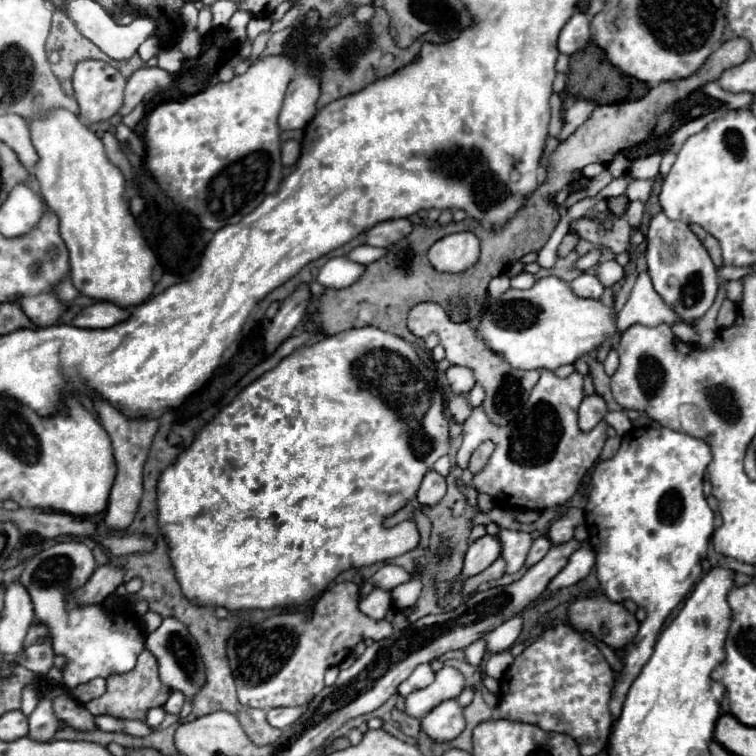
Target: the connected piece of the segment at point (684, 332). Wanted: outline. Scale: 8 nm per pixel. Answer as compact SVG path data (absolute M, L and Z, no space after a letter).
M679 322L672 325L671 329L679 340L695 345L699 343L699 336L690 325Z

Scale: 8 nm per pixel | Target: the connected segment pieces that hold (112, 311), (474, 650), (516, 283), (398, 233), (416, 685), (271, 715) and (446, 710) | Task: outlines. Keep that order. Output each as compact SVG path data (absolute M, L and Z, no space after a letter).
M97 301L91 307L83 309L75 319L75 327L87 327L87 329L109 329L111 325L123 323L131 317L131 313L115 303L109 301Z
M479 639L479 641L471 643L471 645L465 649L467 663L471 663L471 665L479 665L483 653L485 653L485 639Z
M521 273L521 275L511 279L511 287L513 289L531 289L533 283L535 283L535 277L531 273Z
M391 219L381 221L373 225L369 231L365 231L365 245L371 247L389 247L395 241L407 237L411 233L413 223L409 219Z
M419 665L401 685L399 685L399 695L407 697L409 693L413 693L415 689L425 689L429 683L433 683L435 673L431 671L429 665Z
M287 707L287 709L269 709L267 711L267 723L277 729L285 729L291 723L295 723L303 715L305 707Z
M455 699L443 701L421 719L421 729L433 741L451 741L463 731L463 709Z

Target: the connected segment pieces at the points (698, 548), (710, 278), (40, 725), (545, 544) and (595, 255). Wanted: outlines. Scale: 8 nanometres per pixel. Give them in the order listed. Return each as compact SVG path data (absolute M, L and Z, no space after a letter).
M641 427L623 435L621 449L613 459L595 465L585 523L589 541L597 551L597 579L611 601L631 599L647 613L639 635L623 653L625 671L619 675L611 697L615 719L629 685L649 661L665 619L701 575L699 563L715 529L713 511L703 495L703 475L709 461L711 451L703 439L667 427Z
M657 213L649 223L645 259L649 265L649 277L653 279L653 287L661 299L683 321L697 323L713 305L721 277L717 275L707 249L695 237L695 233L691 233L683 221L671 221L665 217L665 213Z
M43 685L43 697L37 709L29 715L29 737L33 741L51 741L59 729L59 719L53 713L53 701L47 695L49 685Z
M541 535L539 539L535 539L533 545L531 545L531 549L529 549L529 555L525 559L525 567L533 567L535 563L539 563L547 555L549 549L551 549L551 543L549 543L549 539L545 535Z
M595 247L595 249L591 249L587 255L579 257L579 261L577 261L575 267L581 269L581 271L587 271L587 269L595 267L595 265L599 263L599 259L601 259L601 251L599 251L599 247Z

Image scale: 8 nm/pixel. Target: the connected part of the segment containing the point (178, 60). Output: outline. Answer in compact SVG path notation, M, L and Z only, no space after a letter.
M175 46L169 49L162 49L158 54L157 59L158 67L175 76L180 72L185 57L179 48Z

